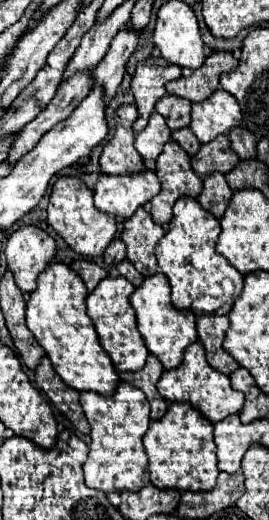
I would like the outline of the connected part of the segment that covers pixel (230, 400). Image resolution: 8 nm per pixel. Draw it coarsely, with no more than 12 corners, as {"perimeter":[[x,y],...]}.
{"perimeter":[[199,341],[157,383],[167,401],[189,401],[211,423],[243,405]]}

